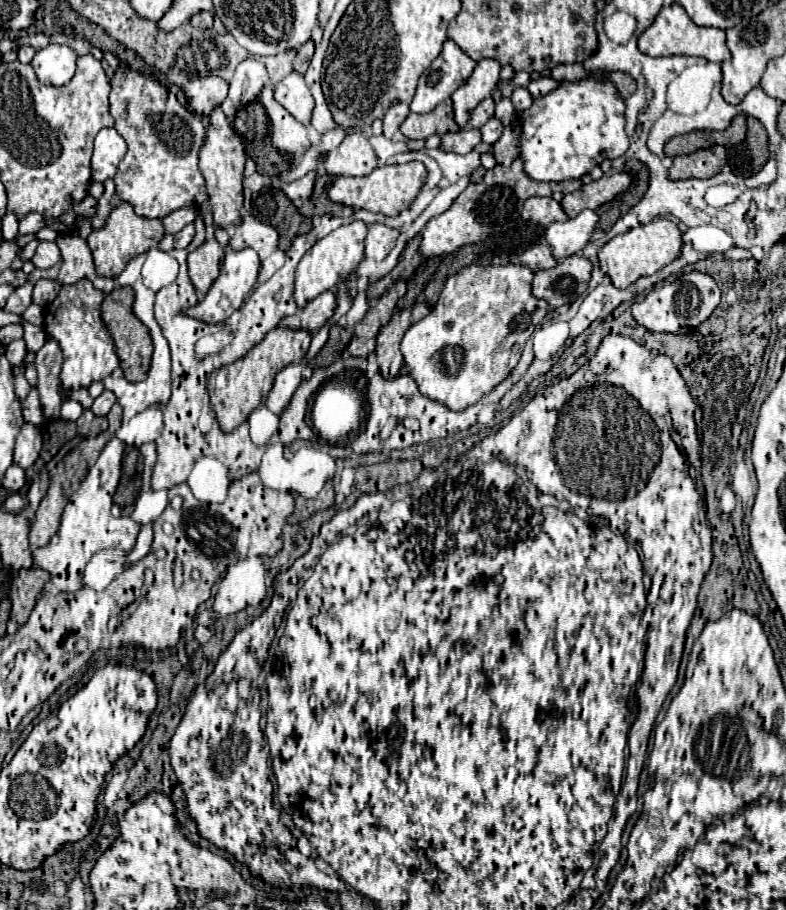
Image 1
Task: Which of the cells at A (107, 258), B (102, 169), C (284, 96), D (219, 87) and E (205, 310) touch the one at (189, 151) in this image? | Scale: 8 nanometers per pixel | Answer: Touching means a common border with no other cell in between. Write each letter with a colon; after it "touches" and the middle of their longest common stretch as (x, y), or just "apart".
A: touches (139, 214)
B: touches (125, 152)
C: apart
D: touches (193, 112)
E: apart

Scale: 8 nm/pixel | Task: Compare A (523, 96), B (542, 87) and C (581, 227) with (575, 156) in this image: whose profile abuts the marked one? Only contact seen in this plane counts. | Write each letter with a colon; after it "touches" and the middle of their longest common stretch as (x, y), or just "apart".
A: touches (527, 108)
B: touches (549, 92)
C: apart

